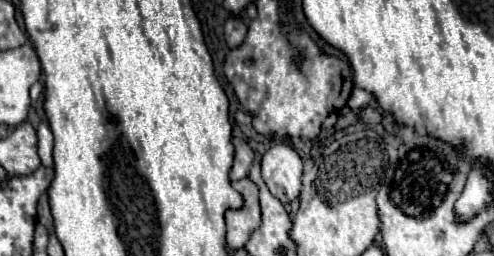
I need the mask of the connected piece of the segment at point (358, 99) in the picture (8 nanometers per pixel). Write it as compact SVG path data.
M354 89L352 95L350 95L350 99L348 99L348 105L350 105L350 109L358 109L360 105L370 103L370 101L372 101L372 95L370 93L364 93L360 89Z

